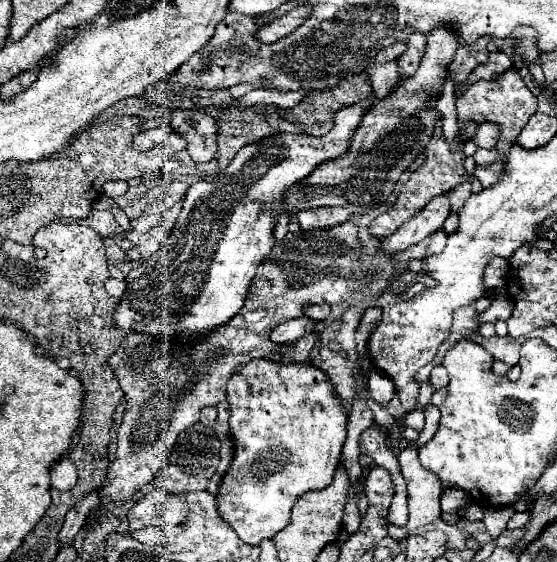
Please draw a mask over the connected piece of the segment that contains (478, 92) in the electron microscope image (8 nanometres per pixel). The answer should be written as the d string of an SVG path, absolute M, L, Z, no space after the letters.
M508 70L506 72L506 84L496 84L496 82L476 82L472 86L468 86L464 90L464 94L460 94L456 98L456 108L458 108L458 124L464 126L468 124L468 120L474 122L494 122L500 126L500 138L496 142L496 150L500 152L496 164L490 166L476 166L474 168L474 176L480 180L482 188L490 188L490 184L496 184L496 180L500 180L500 174L504 174L504 160L508 156L508 148L512 148L512 144L516 144L516 136L520 134L520 130L526 126L526 122L530 120L532 114L536 114L538 108L538 100L536 96L526 88L524 80L520 78L520 74L516 70Z

